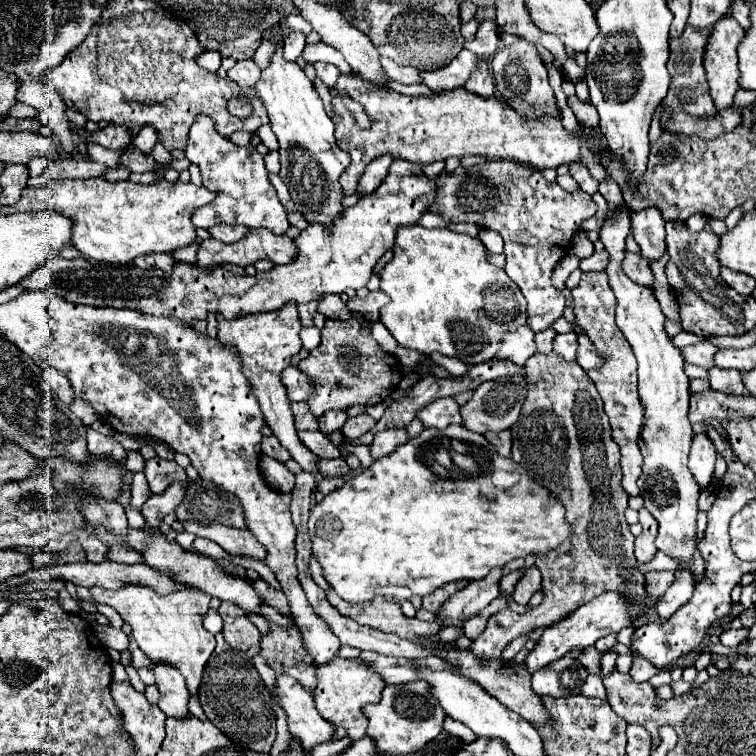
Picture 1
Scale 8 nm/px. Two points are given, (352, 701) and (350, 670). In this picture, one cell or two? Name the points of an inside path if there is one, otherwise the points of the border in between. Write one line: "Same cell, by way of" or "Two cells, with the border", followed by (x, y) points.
Same cell, by way of (349, 686)

